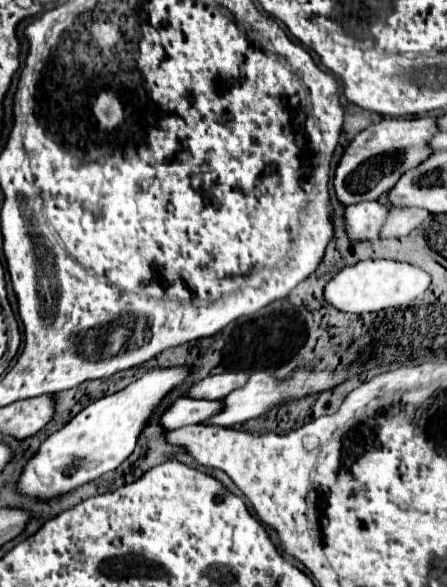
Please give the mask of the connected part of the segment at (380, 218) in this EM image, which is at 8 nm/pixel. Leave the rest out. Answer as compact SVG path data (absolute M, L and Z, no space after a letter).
M359 202L347 206L345 210L345 230L351 240L375 240L379 238L381 224L385 224L385 216L389 208L381 202Z

